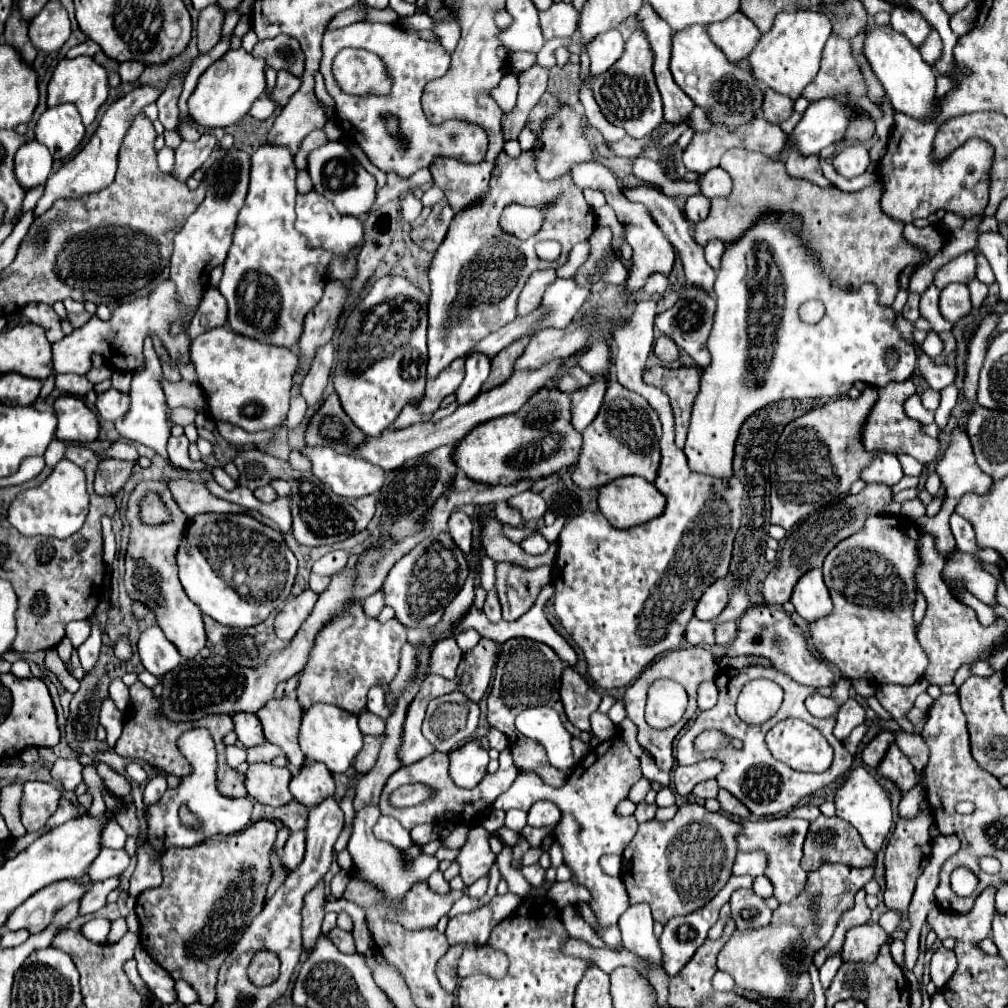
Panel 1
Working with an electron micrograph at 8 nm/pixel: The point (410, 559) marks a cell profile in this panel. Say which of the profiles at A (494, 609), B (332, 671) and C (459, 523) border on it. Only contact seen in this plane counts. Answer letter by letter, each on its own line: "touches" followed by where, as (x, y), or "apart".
A: apart
B: touches (400, 622)
C: touches (455, 543)

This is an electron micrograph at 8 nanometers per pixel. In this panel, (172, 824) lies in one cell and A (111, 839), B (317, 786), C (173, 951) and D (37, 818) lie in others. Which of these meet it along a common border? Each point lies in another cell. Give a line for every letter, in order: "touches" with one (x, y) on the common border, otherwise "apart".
A: apart
B: apart
C: touches (204, 840)
D: apart

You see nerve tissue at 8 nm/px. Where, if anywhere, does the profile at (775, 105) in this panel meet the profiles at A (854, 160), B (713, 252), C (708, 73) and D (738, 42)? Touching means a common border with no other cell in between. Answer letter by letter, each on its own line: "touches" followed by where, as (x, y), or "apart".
A: apart
B: apart
C: touches (763, 100)
D: apart

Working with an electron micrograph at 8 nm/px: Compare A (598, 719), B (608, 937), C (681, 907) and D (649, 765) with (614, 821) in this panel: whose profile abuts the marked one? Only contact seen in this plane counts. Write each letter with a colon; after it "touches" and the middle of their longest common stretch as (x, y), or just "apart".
A: touches (608, 738)
B: touches (608, 925)
C: touches (625, 889)
D: touches (640, 767)

